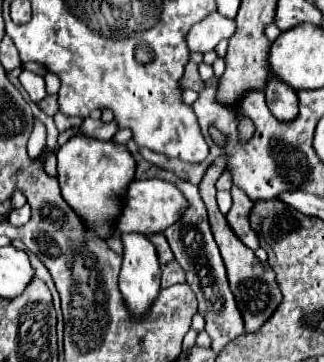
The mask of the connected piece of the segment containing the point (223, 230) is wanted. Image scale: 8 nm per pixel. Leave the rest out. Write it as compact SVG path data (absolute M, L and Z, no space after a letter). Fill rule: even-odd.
M220 157L206 171L206 177L200 183L200 195L202 195L202 199L206 203L206 209L208 209L208 221L210 221L210 227L212 227L212 235L214 235L214 239L218 243L218 249L220 249L220 255L222 255L222 261L224 261L224 267L226 267L228 283L232 287L236 305L240 307L240 313L244 315L244 327L246 327L248 333L252 333L252 331L258 331L260 325L264 325L272 317L276 307L280 305L280 287L276 285L274 273L266 271L266 267L256 259L254 251L244 247L244 243L240 243L240 239L236 239L234 231L226 223L226 217L218 211L216 187L214 185L216 185L220 173L224 171L224 165L226 165L226 157Z

